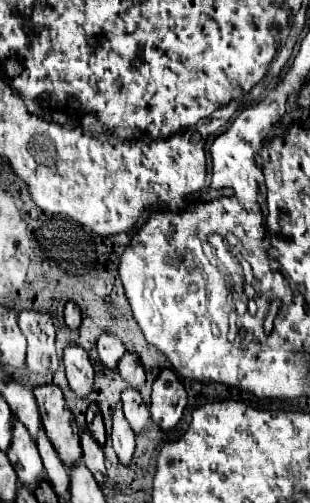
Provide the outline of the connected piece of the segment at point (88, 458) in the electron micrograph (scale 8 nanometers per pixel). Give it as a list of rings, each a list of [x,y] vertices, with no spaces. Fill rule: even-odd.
[[[89,432],[81,434],[81,448],[83,448],[83,464],[91,470],[91,474],[95,476],[95,480],[101,486],[105,482],[105,478],[107,478],[103,450],[99,448],[99,444],[93,440],[93,436]]]

